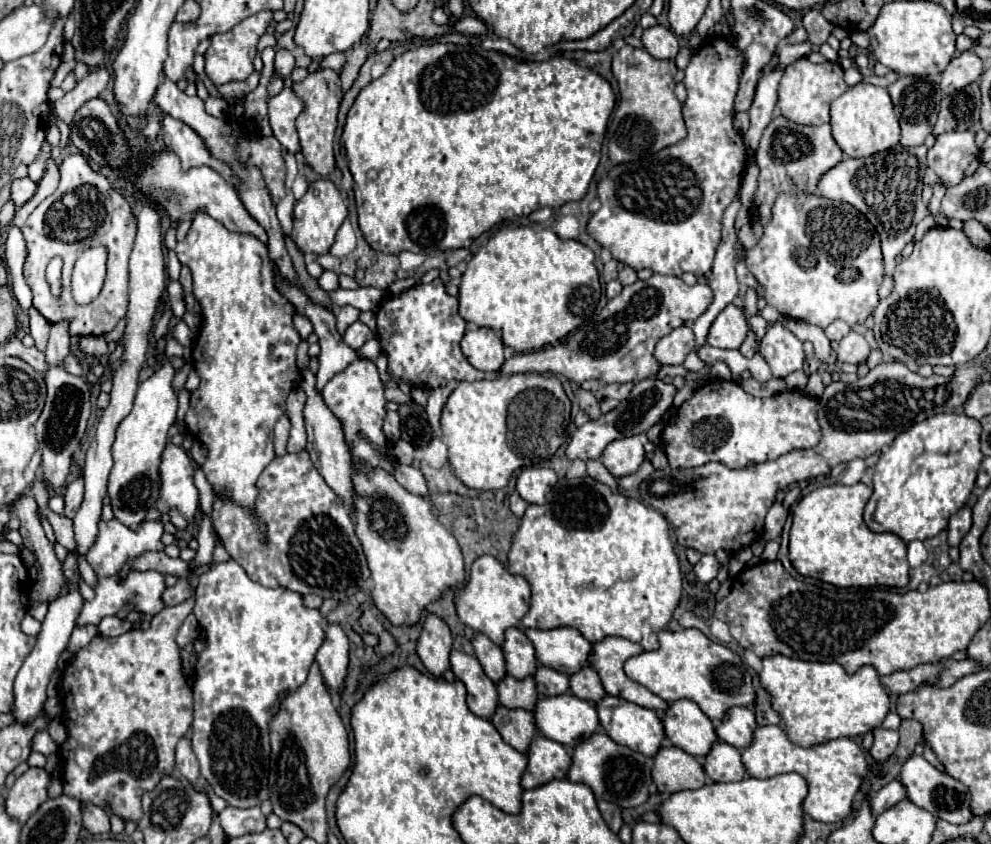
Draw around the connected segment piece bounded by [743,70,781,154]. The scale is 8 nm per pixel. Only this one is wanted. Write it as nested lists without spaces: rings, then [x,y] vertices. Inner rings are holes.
[[[773,70],[773,72],[769,72],[769,74],[763,74],[763,76],[759,78],[759,82],[757,82],[755,98],[753,98],[753,104],[751,104],[751,108],[749,108],[751,128],[749,128],[749,130],[745,132],[745,136],[743,136],[749,154],[753,154],[753,152],[757,150],[765,126],[771,122],[771,118],[773,118],[773,114],[775,114],[779,78],[781,78],[781,70]]]

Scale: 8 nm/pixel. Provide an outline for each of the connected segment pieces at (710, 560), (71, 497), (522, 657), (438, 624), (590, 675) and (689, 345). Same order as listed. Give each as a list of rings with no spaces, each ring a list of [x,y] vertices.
[[[703,556],[697,564],[695,564],[695,574],[697,574],[697,578],[699,578],[699,582],[703,582],[703,584],[709,584],[715,576],[717,576],[717,572],[719,572],[719,560],[715,558],[715,556]]]
[[[77,478],[75,482],[71,482],[67,486],[67,494],[63,496],[63,500],[65,500],[63,516],[73,518],[81,506],[81,502],[83,502],[83,478]]]
[[[519,628],[505,630],[505,642],[501,646],[505,656],[505,670],[515,678],[525,678],[527,674],[535,674],[535,650],[529,638]]]
[[[427,614],[417,638],[417,656],[433,676],[443,676],[449,668],[451,648],[453,636],[449,626],[437,614]]]
[[[583,666],[579,672],[571,674],[569,688],[571,688],[571,694],[591,704],[595,704],[605,694],[603,686],[599,686],[599,676],[595,674],[595,670],[591,670],[591,666]]]
[[[679,326],[657,342],[655,358],[659,358],[663,366],[679,366],[691,350],[695,350],[695,334],[689,326]]]

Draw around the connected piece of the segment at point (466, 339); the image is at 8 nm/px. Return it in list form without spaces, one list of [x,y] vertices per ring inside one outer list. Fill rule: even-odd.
[[[475,328],[469,330],[461,340],[461,352],[465,358],[483,372],[499,372],[503,366],[503,342],[491,328]]]

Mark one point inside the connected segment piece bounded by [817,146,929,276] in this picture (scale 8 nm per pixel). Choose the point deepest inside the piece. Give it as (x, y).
(886, 187)

